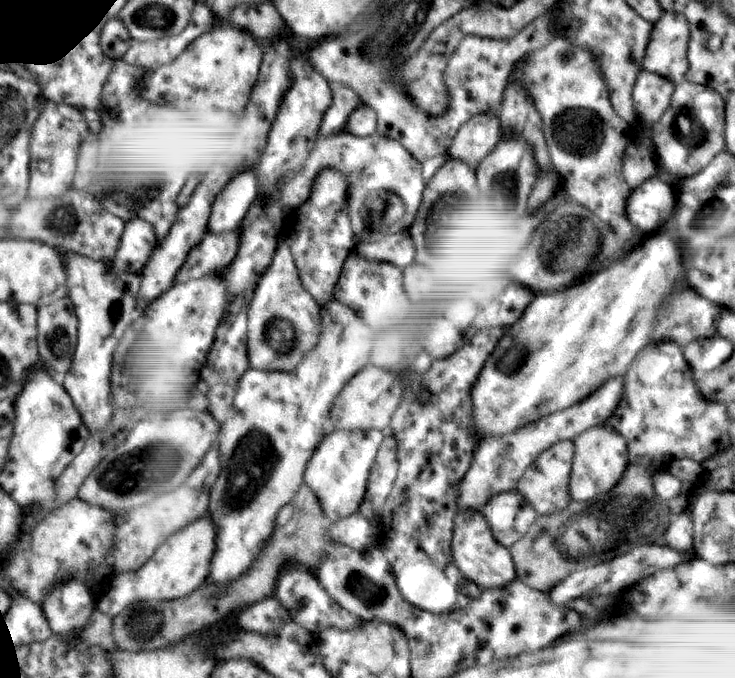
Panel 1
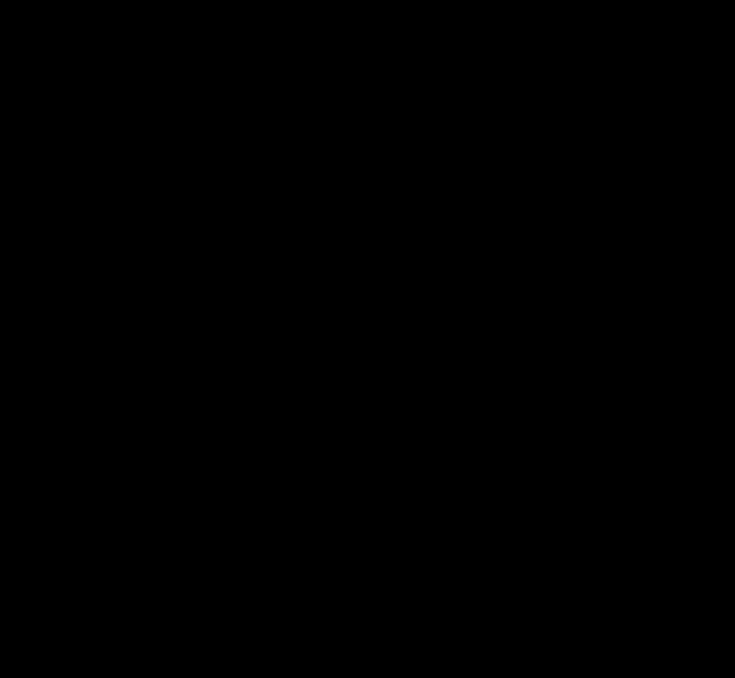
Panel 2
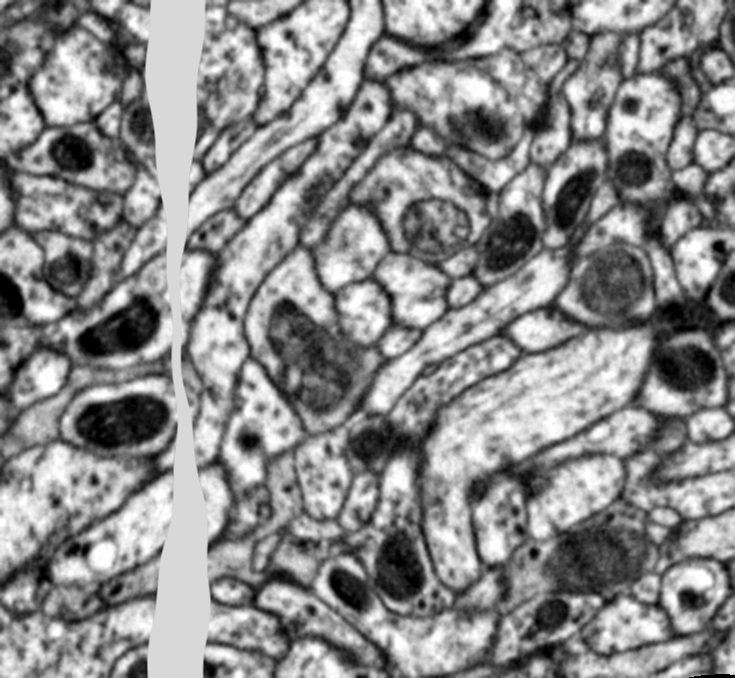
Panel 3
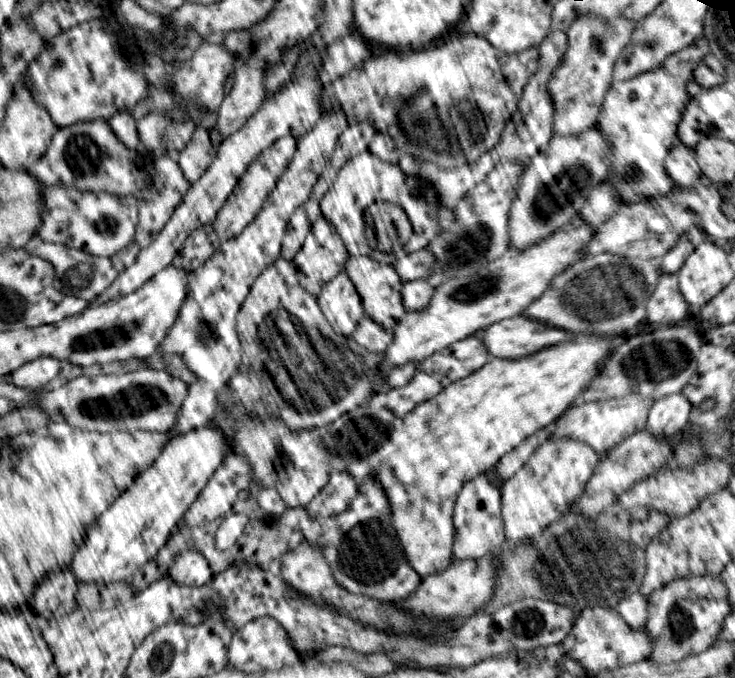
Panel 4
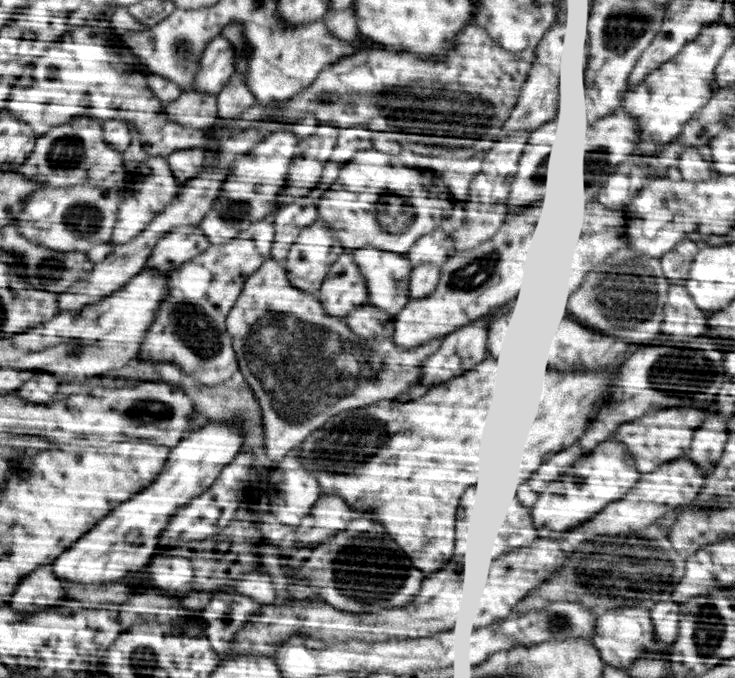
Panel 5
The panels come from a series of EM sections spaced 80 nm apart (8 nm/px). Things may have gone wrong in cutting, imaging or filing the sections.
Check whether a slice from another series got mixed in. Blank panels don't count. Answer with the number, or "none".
none

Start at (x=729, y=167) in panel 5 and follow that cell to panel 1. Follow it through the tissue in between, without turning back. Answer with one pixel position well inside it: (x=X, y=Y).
(x=652, y=96)

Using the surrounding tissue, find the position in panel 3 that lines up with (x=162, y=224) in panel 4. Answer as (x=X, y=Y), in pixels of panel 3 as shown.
(x=154, y=212)

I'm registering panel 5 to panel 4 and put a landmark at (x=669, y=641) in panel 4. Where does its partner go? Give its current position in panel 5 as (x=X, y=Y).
(x=702, y=642)

